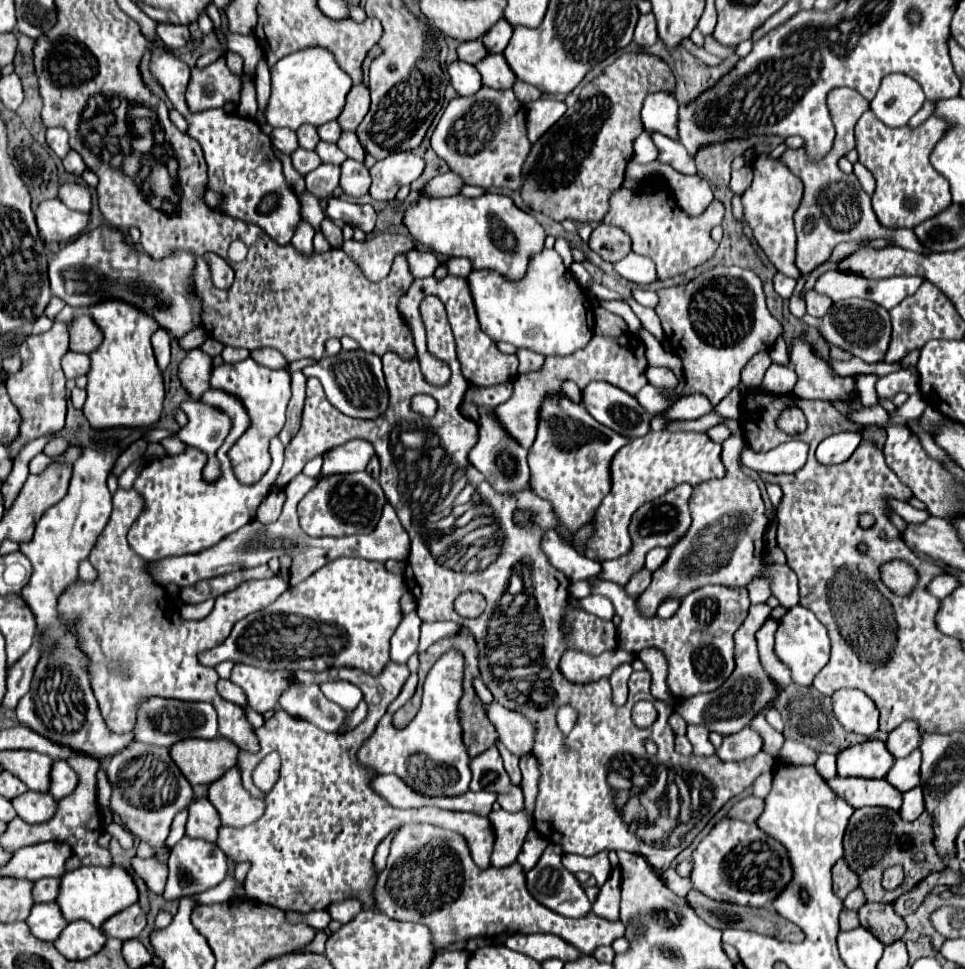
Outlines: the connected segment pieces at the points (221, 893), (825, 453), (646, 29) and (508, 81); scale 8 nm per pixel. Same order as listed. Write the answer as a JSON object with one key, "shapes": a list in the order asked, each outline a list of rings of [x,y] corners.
{"shapes":[[[[228,859],[228,866],[230,868],[230,874],[228,874],[226,880],[210,890],[192,896],[198,905],[224,903],[233,897],[234,890],[238,884],[232,877],[235,864],[231,859]]],[[[850,430],[850,432],[842,432],[842,434],[834,434],[828,436],[820,442],[818,450],[816,450],[816,458],[822,464],[838,464],[848,460],[854,450],[858,448],[858,444],[862,439],[860,430]]],[[[644,14],[640,16],[638,20],[638,26],[636,26],[636,32],[634,32],[634,40],[642,46],[650,46],[654,44],[658,38],[658,30],[656,30],[656,18],[654,14]]],[[[490,54],[490,58],[482,58],[482,62],[478,62],[478,72],[482,76],[482,86],[496,90],[512,88],[512,84],[516,82],[516,76],[508,68],[502,54]]]]}

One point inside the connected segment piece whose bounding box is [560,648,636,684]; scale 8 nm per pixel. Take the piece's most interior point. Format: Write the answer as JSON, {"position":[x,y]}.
{"position":[577,667]}

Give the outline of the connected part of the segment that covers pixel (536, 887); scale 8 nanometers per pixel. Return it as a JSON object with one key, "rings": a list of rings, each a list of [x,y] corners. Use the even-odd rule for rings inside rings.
{"rings":[[[548,846],[542,858],[538,860],[538,864],[526,874],[526,888],[538,902],[542,902],[542,906],[554,910],[556,914],[562,914],[568,918],[582,918],[584,914],[590,912],[590,900],[586,898],[580,882],[574,878],[572,872],[568,872],[562,866],[560,860],[562,860],[562,850],[556,846]]]}

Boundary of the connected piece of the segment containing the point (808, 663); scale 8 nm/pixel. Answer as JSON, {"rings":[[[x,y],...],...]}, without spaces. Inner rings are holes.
{"rings":[[[792,606],[780,620],[778,620],[778,634],[774,642],[774,652],[782,664],[786,664],[792,672],[792,682],[800,686],[810,686],[814,676],[828,664],[830,656],[830,638],[826,628],[818,622],[818,618],[806,610],[804,606]]]}

